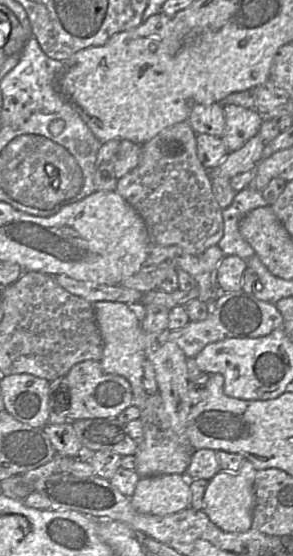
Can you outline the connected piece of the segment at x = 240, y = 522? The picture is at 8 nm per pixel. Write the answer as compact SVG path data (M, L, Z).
M245 459L239 470L235 472L220 471L208 481L208 486L203 497L203 512L222 531L245 533L251 529L255 508L255 475L256 470L254 465Z

